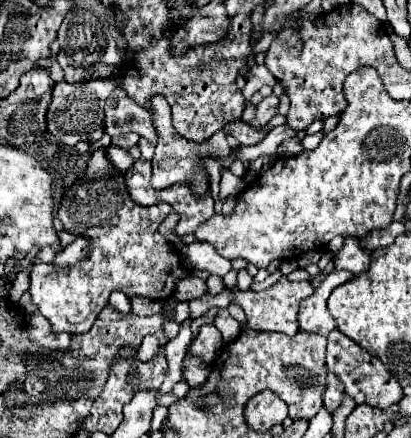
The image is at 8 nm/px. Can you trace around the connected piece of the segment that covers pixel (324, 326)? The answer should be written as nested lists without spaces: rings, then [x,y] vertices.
[[[335,269],[321,281],[321,285],[315,289],[315,293],[311,297],[303,299],[301,309],[299,309],[299,329],[301,331],[327,337],[337,327],[335,319],[331,317],[331,313],[327,309],[327,299],[335,287],[347,283],[349,279],[353,279],[351,271]]]

